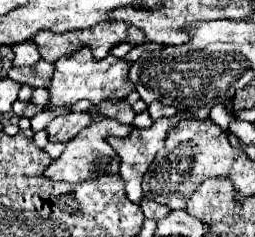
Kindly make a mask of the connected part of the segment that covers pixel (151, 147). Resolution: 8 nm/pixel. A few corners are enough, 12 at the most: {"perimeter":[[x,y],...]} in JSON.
{"perimeter":[[182,117],[132,127],[124,139],[108,137],[120,157],[126,195],[140,203],[142,177]]}

